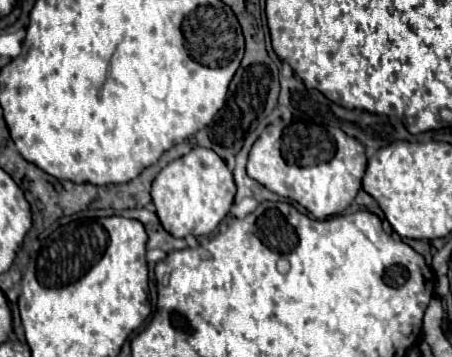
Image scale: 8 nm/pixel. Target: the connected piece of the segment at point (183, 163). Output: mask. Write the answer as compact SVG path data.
M194 147L188 155L174 159L152 181L152 203L156 205L156 215L162 223L162 227L174 237L186 237L186 235L198 237L198 235L212 233L218 227L218 223L226 217L226 213L230 211L234 193L236 193L236 185L234 185L230 169L226 167L226 163L222 161L220 155L216 155L212 149L204 149L204 147Z

